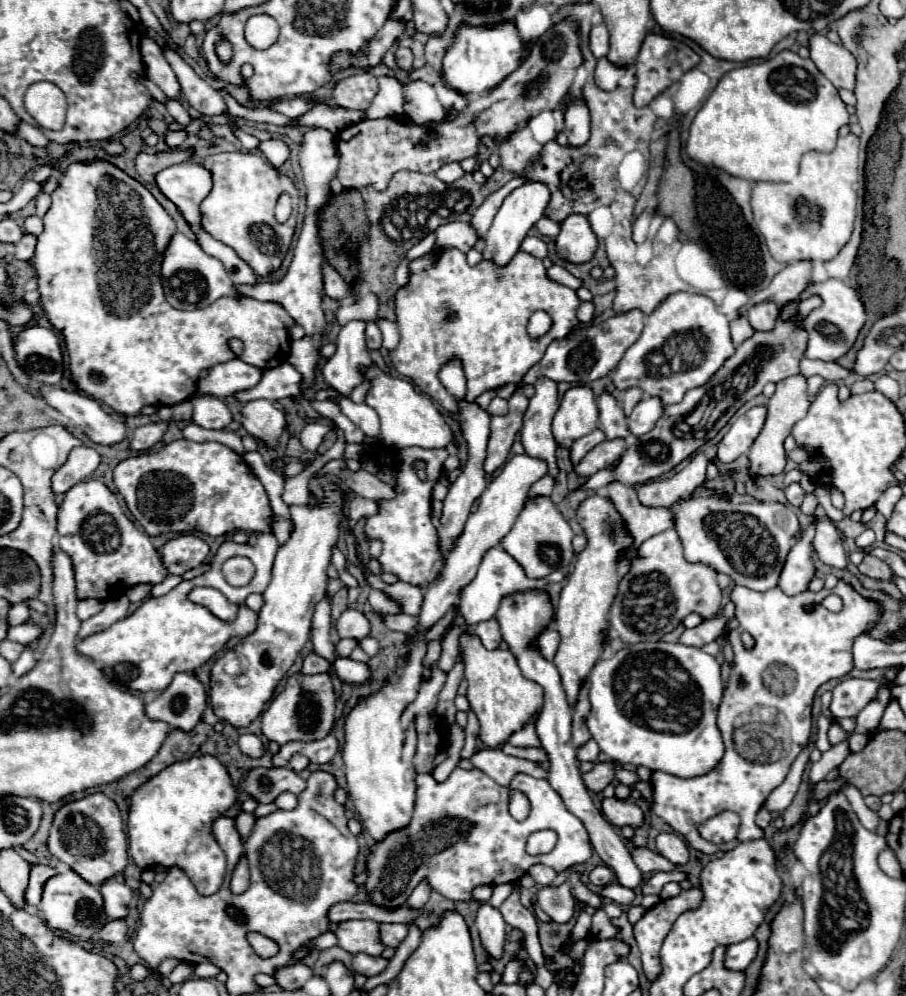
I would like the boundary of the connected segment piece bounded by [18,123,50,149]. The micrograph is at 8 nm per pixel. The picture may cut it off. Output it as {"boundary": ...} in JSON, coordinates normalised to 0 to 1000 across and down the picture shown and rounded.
{"boundary":[[[22,123],[22,128],[20,128],[20,136],[22,136],[24,140],[29,140],[33,146],[44,148],[44,150],[53,148],[53,144],[55,144],[55,142],[46,136],[46,132],[44,132],[42,128],[33,128],[31,123]]]}

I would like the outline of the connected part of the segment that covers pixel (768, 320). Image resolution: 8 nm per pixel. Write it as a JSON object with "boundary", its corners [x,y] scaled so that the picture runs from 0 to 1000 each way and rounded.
{"boundary":[[[841,302],[841,304],[834,304],[826,310],[826,322],[832,330],[837,332],[848,332],[850,328],[854,328],[854,322],[861,314],[861,308],[852,302]]]}

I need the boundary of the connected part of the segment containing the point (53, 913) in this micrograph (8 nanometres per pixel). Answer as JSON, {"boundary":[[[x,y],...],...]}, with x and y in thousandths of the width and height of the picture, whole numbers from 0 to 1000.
{"boundary":[[[68,874],[60,883],[53,883],[42,915],[55,933],[73,935],[86,945],[99,945],[102,939],[108,937],[119,927],[119,919],[115,917],[110,895],[99,887],[95,887],[91,881],[86,881],[82,874]]]}

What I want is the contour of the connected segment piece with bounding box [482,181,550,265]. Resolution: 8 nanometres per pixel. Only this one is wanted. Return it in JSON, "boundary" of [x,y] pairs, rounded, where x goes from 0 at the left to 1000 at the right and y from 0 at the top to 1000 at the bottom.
{"boundary":[[[581,182],[578,186],[570,188],[554,204],[552,212],[545,218],[543,228],[536,234],[536,250],[534,250],[534,260],[545,262],[547,266],[558,266],[574,250],[576,240],[581,238],[581,234],[585,232],[585,228],[600,218],[600,210],[607,202],[607,190],[603,184],[598,182]]]}

